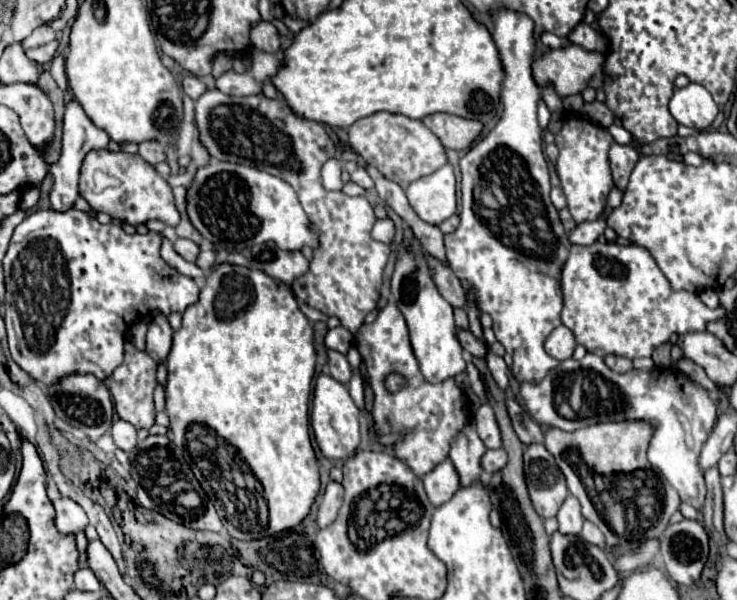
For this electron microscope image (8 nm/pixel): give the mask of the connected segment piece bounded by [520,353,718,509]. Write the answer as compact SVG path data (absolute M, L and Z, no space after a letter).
M586 353L582 359L564 359L560 361L552 371L548 371L548 375L538 381L538 383L530 383L530 381L522 381L520 383L520 397L528 409L528 413L532 415L534 421L548 425L548 427L558 427L562 431L576 431L582 429L586 425L596 425L596 423L610 423L610 421L648 421L654 429L652 439L650 439L650 447L648 447L648 459L654 467L658 467L662 471L662 475L668 479L668 483L678 491L680 501L686 501L690 505L694 505L696 509L702 509L704 505L704 497L706 497L706 485L704 485L704 475L698 469L698 453L700 447L704 445L706 437L710 435L710 431L716 425L718 419L718 411L716 411L716 403L708 397L708 391L698 385L692 377L684 375L682 371L674 369L674 367L654 367L650 371L642 371L642 369L632 369L622 373L614 373L612 369L606 367L604 359L594 355L594 353Z

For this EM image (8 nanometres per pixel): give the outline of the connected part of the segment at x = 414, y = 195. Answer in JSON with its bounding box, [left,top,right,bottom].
[406,163,456,225]

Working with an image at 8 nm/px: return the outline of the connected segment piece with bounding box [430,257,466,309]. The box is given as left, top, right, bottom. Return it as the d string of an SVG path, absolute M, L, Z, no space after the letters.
M430 257L430 269L434 269L434 281L442 293L442 297L452 307L464 307L466 305L466 293L460 283L460 279L454 275L454 271L446 265L440 265L434 257Z

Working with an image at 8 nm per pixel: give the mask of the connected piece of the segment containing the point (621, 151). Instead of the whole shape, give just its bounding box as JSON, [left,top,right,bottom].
[610,143,638,191]

